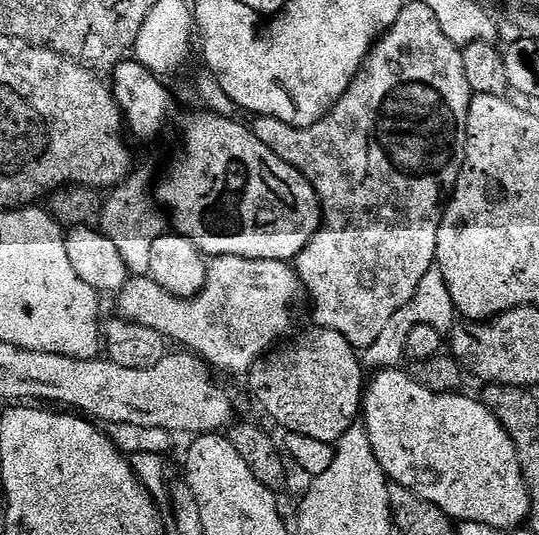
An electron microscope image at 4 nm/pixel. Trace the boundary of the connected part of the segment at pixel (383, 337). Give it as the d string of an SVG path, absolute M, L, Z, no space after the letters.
M436 268L429 270L427 276L423 276L419 288L415 288L415 296L411 296L411 300L407 300L407 304L403 304L403 308L399 308L395 316L391 316L391 321L379 335L379 340L375 340L375 344L371 344L363 351L364 369L369 372L380 372L400 367L406 361L407 336L411 336L411 331L416 326L431 324L431 328L440 330L442 335L449 336L452 335L458 318L458 312L451 300L451 292L447 292L447 284L443 280L443 272Z

